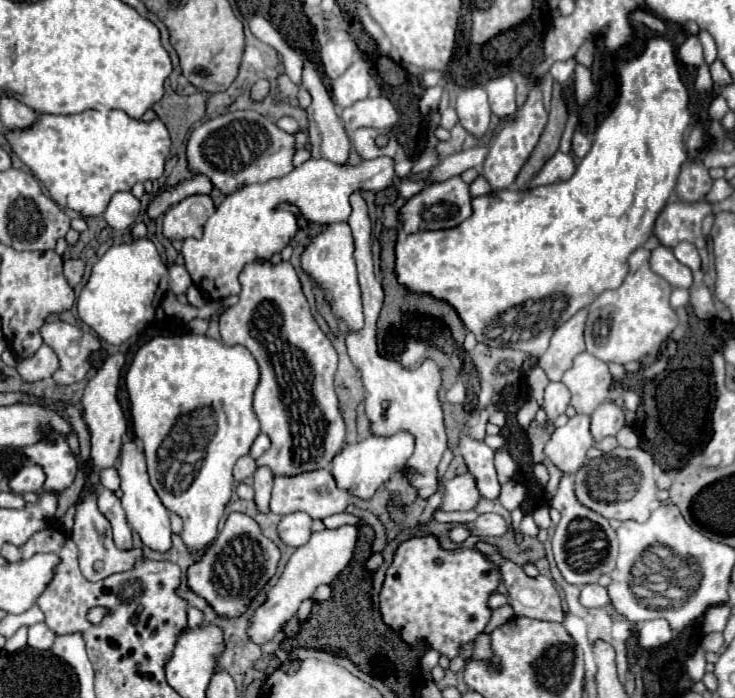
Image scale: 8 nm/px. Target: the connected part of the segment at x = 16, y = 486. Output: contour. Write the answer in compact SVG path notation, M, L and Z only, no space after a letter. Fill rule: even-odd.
M27 462L11 480L9 486L15 494L23 494L23 492L39 492L43 488L45 482L45 472L39 464Z

